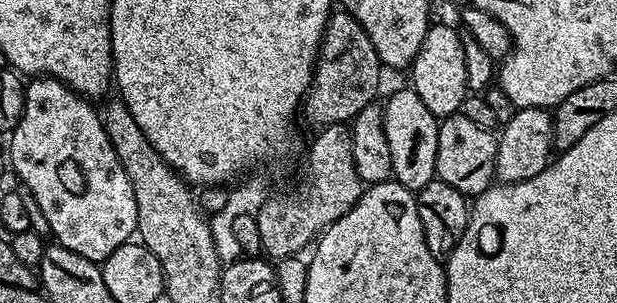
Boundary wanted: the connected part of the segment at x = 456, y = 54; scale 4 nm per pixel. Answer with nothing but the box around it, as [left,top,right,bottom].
[410,23,469,117]

